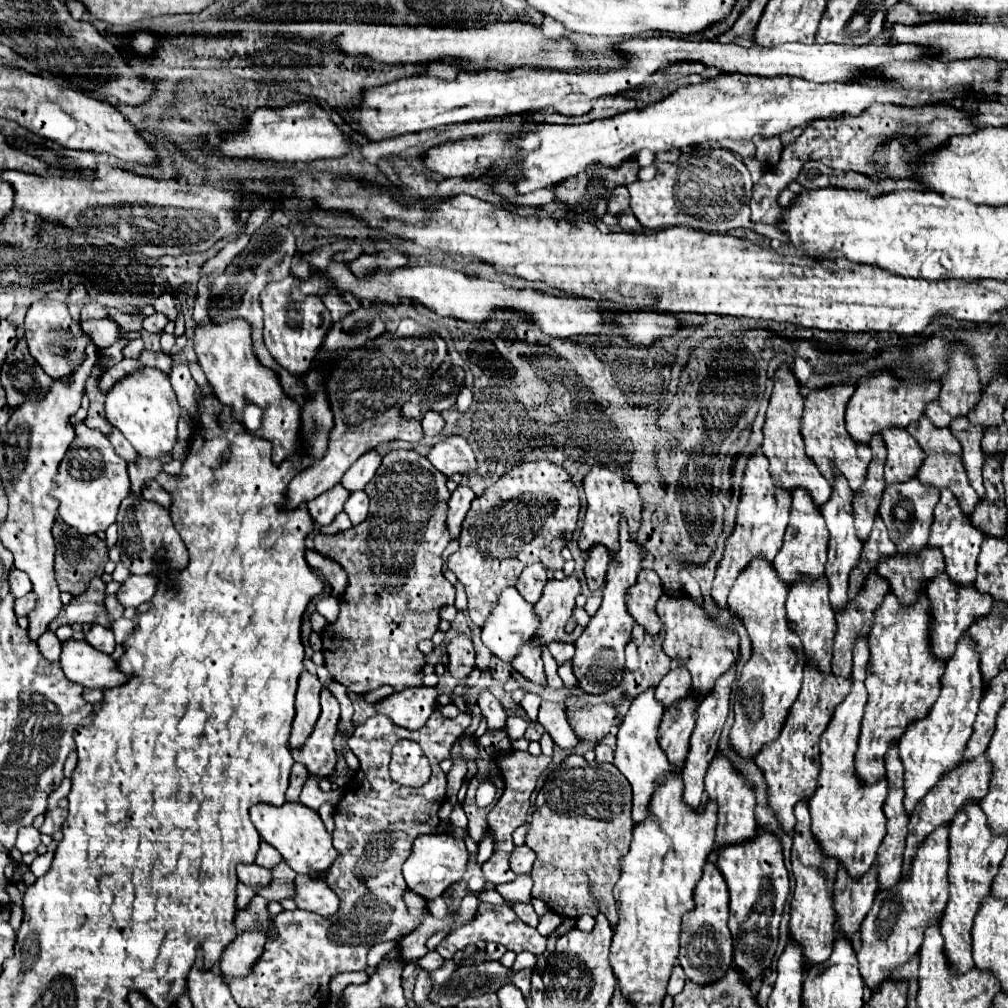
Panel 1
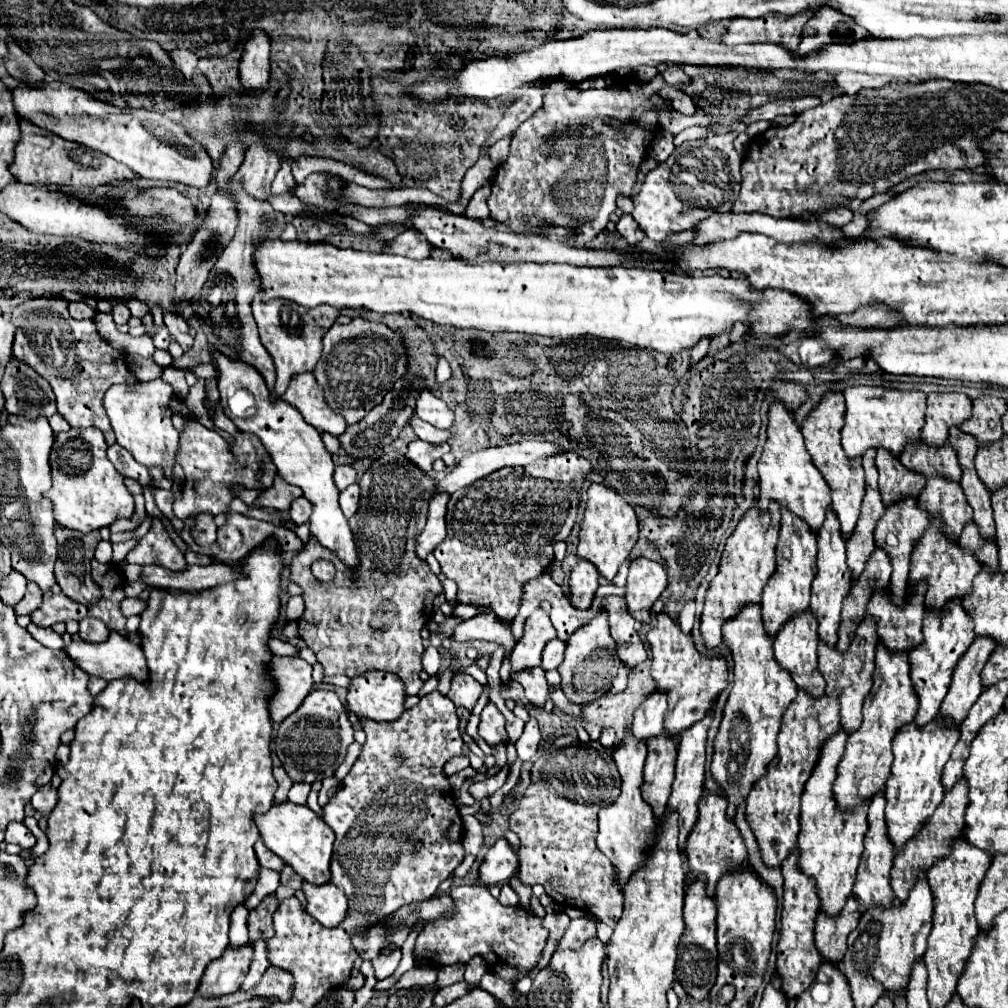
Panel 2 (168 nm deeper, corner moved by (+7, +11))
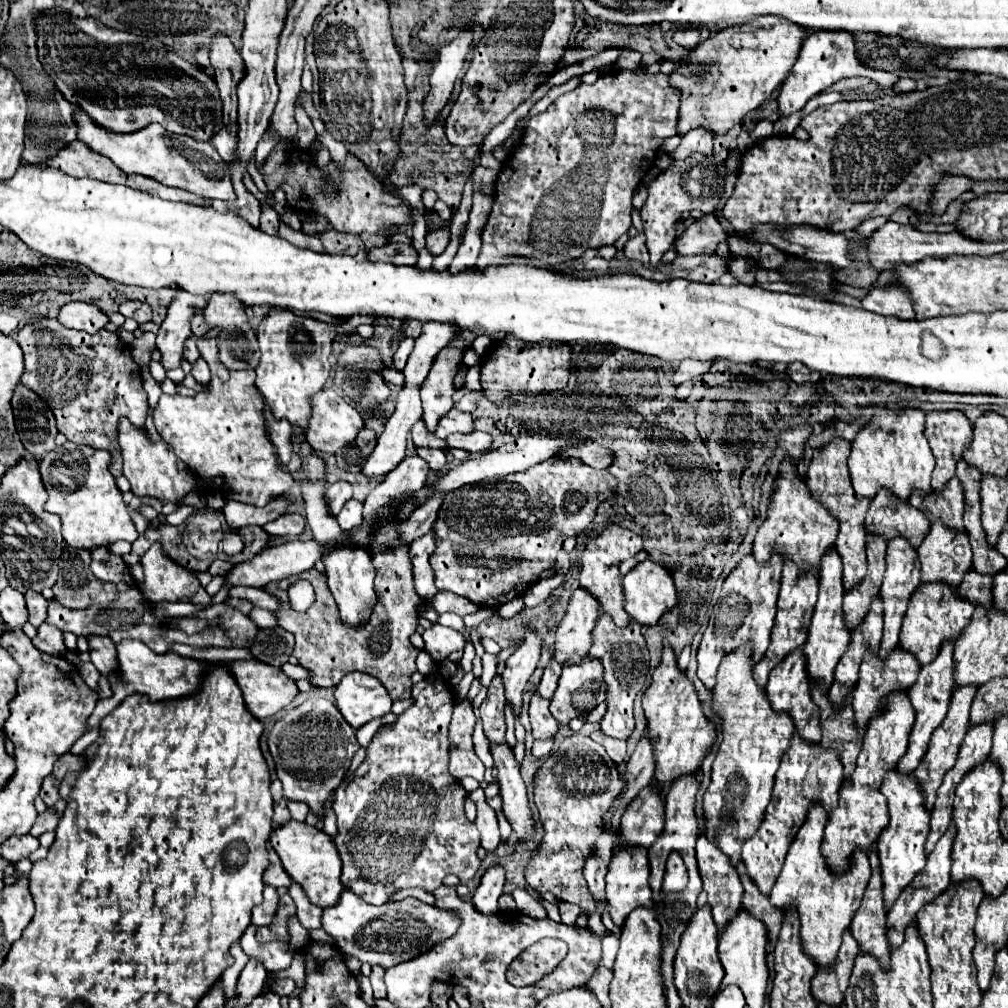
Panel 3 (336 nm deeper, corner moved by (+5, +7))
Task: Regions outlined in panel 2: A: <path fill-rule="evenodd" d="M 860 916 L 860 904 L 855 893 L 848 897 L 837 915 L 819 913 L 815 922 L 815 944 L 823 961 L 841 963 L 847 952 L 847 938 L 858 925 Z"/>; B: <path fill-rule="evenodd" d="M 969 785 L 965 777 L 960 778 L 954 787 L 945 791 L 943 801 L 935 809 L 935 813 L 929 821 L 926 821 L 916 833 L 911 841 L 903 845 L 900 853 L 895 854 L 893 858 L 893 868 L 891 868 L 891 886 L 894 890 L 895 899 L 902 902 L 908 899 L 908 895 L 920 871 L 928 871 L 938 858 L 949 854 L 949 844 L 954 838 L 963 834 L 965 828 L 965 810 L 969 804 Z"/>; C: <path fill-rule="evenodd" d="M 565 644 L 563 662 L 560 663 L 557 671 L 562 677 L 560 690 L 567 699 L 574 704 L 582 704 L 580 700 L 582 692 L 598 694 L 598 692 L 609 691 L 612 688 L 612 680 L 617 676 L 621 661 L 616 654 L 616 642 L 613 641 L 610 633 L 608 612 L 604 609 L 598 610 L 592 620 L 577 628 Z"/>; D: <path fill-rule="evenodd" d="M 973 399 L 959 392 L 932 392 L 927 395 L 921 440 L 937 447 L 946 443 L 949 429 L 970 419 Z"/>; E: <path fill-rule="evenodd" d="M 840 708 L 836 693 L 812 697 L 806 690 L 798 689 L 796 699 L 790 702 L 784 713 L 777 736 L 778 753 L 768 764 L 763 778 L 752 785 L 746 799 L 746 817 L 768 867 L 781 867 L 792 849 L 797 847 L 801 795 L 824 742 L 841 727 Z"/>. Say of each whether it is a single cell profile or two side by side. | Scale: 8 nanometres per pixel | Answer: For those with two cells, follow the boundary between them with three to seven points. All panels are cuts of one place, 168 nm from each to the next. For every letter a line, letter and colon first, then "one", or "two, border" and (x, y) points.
A: one
B: one
C: one
D: one
E: one

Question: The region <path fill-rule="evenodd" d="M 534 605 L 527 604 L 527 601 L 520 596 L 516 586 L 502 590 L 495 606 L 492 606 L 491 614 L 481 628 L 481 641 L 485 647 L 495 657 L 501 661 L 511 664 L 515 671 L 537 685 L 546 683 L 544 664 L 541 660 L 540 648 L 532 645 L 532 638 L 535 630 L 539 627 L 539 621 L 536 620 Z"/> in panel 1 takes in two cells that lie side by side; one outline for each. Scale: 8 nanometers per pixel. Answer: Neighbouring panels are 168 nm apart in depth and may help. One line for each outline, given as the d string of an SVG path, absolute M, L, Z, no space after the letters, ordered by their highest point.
M516 586L502 590L480 633L483 645L488 647L492 655L509 664L515 660L523 644L532 640L535 630L539 627L533 607L534 605L527 604L527 601L520 596Z
M529 640L523 644L519 655L510 664L525 679L537 685L543 685L546 683L546 675L541 654L540 648L536 648L535 645L532 645L532 640Z

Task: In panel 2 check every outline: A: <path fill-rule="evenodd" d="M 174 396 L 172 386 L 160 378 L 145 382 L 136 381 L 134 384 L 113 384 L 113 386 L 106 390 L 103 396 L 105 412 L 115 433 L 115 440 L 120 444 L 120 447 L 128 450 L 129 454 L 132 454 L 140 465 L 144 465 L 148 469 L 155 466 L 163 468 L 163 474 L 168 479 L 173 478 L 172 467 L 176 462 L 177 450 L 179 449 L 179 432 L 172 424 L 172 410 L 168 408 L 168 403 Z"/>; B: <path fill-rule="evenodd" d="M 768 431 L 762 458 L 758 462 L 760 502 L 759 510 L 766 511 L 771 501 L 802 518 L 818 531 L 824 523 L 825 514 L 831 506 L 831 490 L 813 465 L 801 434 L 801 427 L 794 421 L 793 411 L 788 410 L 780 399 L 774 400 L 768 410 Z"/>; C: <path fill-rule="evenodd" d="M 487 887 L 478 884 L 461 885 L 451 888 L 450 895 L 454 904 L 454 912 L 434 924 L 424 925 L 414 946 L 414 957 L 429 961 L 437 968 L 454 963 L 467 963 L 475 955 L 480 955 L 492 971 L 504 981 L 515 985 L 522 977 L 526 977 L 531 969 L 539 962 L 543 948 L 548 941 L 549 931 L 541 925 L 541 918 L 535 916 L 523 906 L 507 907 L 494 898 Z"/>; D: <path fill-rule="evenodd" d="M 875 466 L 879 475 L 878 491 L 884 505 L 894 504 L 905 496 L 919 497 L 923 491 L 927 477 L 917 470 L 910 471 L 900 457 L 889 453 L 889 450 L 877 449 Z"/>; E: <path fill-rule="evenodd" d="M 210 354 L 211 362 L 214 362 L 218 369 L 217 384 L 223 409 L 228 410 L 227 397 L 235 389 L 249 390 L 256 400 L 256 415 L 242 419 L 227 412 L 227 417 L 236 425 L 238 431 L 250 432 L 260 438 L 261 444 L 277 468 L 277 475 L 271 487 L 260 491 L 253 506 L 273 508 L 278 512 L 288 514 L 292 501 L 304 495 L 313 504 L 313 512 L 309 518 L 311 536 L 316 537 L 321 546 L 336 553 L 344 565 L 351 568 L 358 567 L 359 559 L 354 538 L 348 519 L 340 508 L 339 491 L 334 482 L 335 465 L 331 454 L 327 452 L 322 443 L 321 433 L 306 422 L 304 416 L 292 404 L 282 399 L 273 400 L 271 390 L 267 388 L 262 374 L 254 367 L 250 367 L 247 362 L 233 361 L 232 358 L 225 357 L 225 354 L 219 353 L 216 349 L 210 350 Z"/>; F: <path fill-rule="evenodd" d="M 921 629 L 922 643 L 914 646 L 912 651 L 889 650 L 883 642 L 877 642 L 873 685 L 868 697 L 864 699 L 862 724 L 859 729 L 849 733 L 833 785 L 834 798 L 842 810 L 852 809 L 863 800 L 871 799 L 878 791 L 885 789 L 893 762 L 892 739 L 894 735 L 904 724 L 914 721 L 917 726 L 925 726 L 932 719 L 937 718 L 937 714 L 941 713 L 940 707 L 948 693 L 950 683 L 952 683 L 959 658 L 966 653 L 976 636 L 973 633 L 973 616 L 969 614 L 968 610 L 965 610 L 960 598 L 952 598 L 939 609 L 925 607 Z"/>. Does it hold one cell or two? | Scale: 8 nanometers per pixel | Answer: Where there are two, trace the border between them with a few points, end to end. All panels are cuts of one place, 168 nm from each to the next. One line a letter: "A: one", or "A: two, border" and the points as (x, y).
A: one
B: one
C: one
D: one
E: two, border (276, 475), (282, 477), (289, 484), (297, 485), (303, 494)
F: two, border (909, 651), (907, 653), (910, 667), (909, 676), (918, 700), (918, 708), (913, 720)

